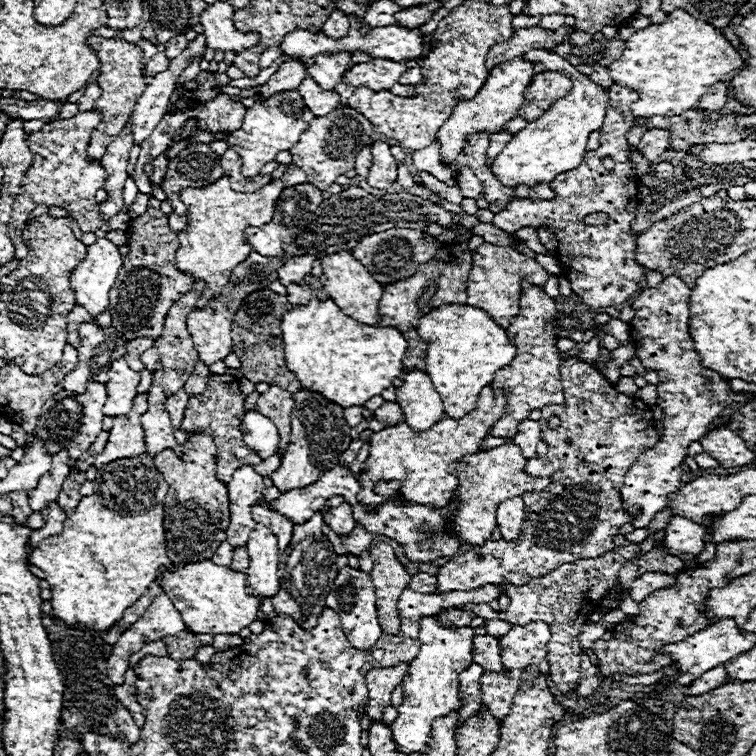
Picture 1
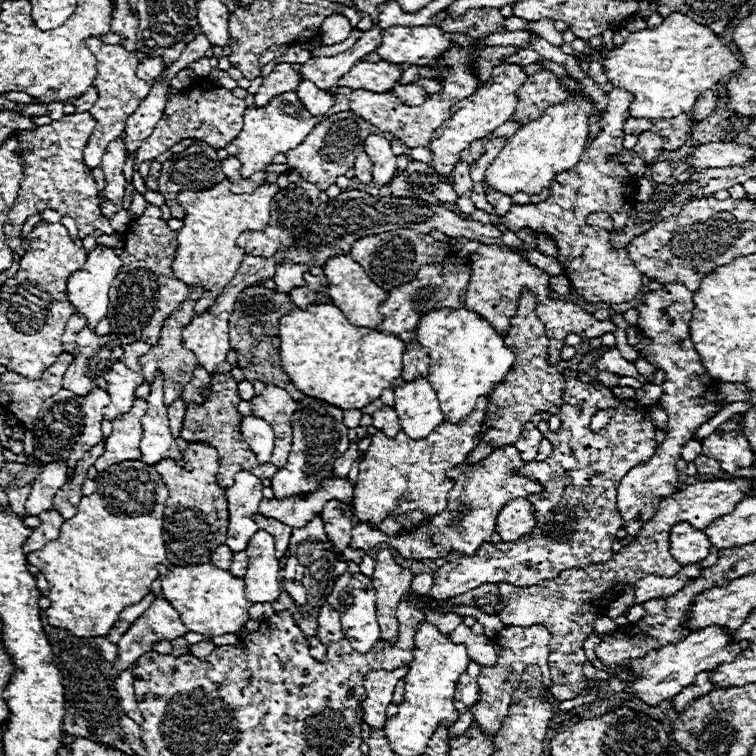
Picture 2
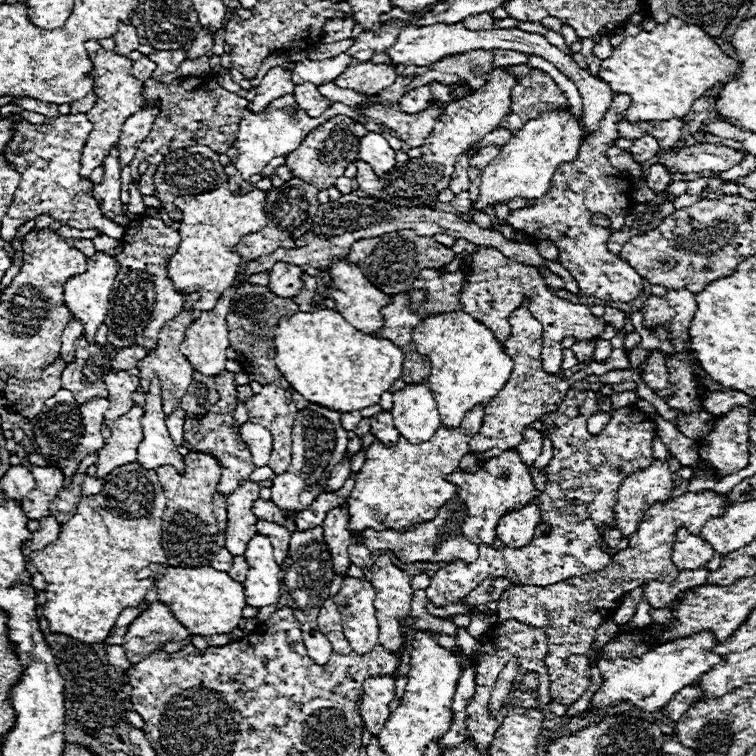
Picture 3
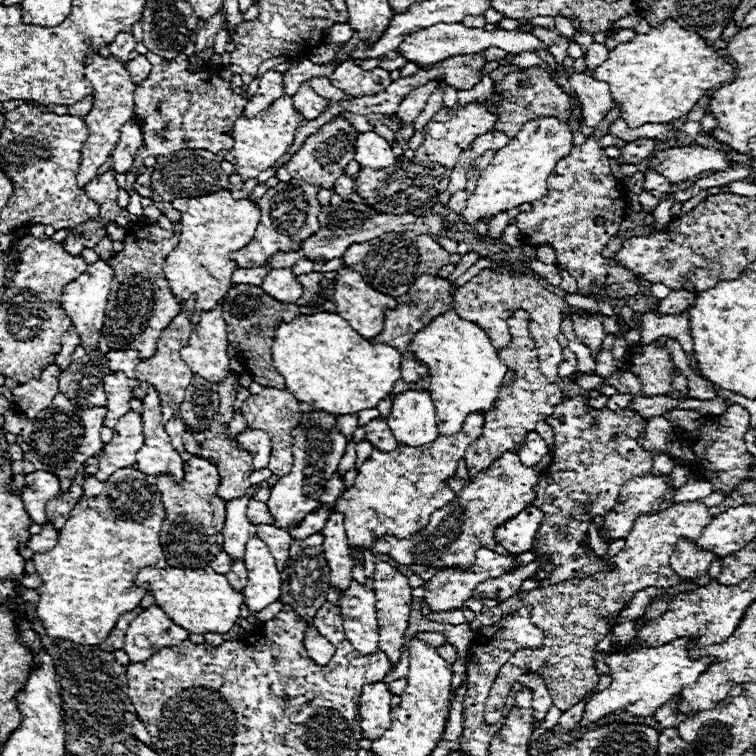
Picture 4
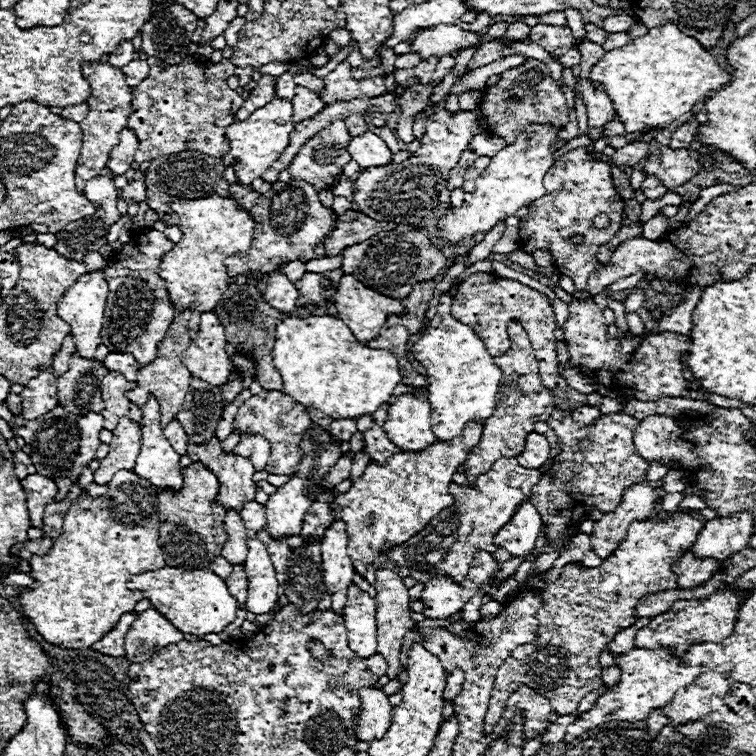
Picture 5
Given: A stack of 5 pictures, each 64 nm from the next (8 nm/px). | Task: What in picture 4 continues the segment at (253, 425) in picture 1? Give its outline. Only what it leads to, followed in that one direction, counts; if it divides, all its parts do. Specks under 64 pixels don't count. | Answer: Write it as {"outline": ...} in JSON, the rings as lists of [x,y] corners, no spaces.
{"outline":[[[246,428],[238,436],[238,446],[240,446],[240,450],[246,450],[248,454],[252,454],[256,470],[262,470],[262,468],[268,466],[268,458],[270,458],[272,446],[270,446],[270,438],[266,436],[266,432],[262,432],[262,430],[248,430]]]}

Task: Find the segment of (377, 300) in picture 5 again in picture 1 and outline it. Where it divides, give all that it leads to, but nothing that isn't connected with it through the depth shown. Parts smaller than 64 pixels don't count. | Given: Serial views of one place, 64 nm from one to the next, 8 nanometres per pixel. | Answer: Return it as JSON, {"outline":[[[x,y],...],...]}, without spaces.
{"outline":[[[338,252],[338,254],[324,256],[320,262],[324,268],[324,274],[320,276],[320,280],[326,288],[326,292],[330,294],[330,298],[342,308],[342,312],[346,312],[346,316],[358,320],[360,324],[376,326],[380,322],[378,302],[382,298],[382,286],[376,280],[372,280],[370,272],[358,260],[354,260],[354,256],[350,252]]]}

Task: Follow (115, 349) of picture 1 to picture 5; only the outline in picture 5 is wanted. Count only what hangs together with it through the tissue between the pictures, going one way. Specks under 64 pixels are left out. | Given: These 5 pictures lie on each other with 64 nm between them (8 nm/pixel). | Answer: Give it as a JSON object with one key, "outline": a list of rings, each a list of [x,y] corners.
{"outline":[[[78,354],[70,358],[70,370],[58,378],[58,404],[70,414],[86,416],[88,412],[102,412],[100,380],[108,374],[104,364],[84,360]]]}

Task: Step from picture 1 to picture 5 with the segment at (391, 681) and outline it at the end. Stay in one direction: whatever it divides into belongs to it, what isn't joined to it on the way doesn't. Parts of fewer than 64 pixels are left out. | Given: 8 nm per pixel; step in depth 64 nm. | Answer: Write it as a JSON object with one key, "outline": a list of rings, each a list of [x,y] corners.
{"outline":[[[362,688],[360,714],[356,720],[356,738],[362,742],[380,740],[390,726],[392,706],[388,696],[376,688]]]}

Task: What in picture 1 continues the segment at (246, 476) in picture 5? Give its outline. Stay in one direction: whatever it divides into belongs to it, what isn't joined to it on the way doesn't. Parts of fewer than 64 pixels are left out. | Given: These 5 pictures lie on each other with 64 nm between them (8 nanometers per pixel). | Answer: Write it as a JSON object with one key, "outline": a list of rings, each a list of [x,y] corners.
{"outline":[[[212,374],[210,376],[210,384],[206,388],[206,392],[202,396],[192,396],[188,400],[186,406],[186,414],[182,420],[182,430],[186,434],[198,434],[198,432],[206,432],[208,436],[212,436],[214,444],[216,444],[216,476],[218,480],[222,480],[224,484],[228,484],[232,480],[234,470],[238,470],[240,466],[256,466],[260,464],[260,456],[246,446],[246,442],[242,440],[242,432],[240,432],[240,424],[242,424],[242,416],[244,416],[244,404],[246,396],[240,392],[238,388],[238,380],[230,374]]]}

